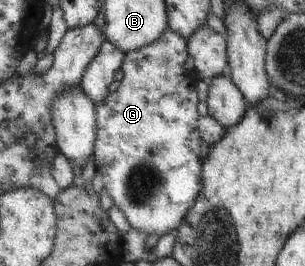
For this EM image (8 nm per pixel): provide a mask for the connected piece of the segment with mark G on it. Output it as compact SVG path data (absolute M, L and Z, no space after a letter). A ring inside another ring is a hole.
M169 27L153 44L126 54L118 89L95 106L99 133L94 153L96 171L102 175L104 188L114 205L124 213L130 227L146 235L156 233L160 237L178 230L190 211L188 205L176 205L164 191L166 173L176 167L192 167L192 173L202 173L202 165L198 165L201 138L198 119L201 116L198 113L197 81L186 67L190 56L185 37Z

